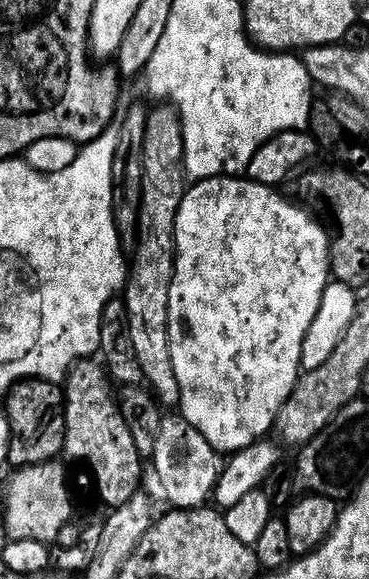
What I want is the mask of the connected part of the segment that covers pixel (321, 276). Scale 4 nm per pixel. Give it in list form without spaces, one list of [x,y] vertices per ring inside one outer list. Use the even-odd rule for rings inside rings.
[[[217,176],[211,180],[191,183],[186,190],[180,210],[176,214],[174,231],[174,277],[170,283],[168,302],[168,326],[170,327],[170,353],[176,378],[180,382],[182,402],[180,415],[220,454],[233,454],[258,443],[275,425],[278,411],[290,397],[302,372],[302,347],[304,338],[320,310],[324,290],[331,283],[330,274],[330,232],[322,229],[308,213],[297,208],[290,200],[285,200],[271,185],[258,184],[249,178]]]

